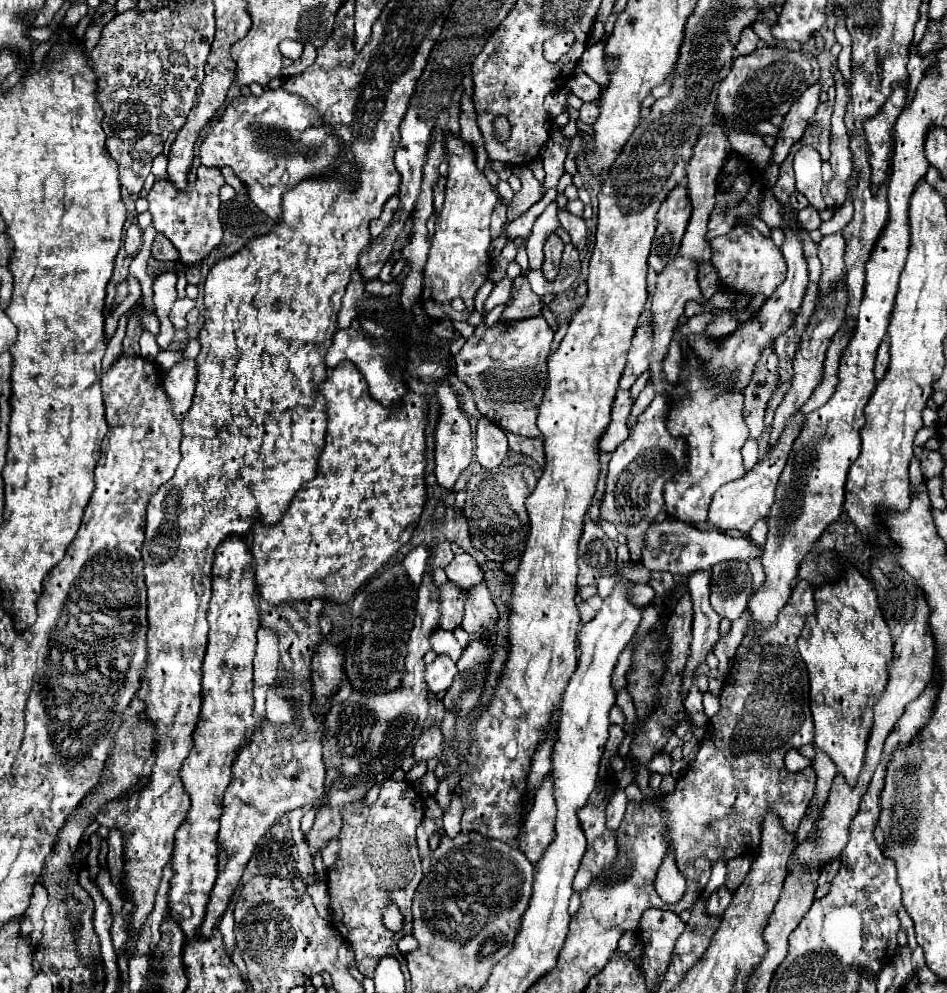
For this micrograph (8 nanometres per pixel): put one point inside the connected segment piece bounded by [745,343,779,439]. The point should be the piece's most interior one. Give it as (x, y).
(764, 381)

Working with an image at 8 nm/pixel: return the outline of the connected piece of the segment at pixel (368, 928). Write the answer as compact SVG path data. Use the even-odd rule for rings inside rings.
M383 779L379 783L379 797L371 807L347 807L347 811L343 811L343 827L339 833L339 841L341 841L339 859L335 861L335 865L327 869L329 873L327 887L331 897L333 927L351 945L355 953L355 967L365 977L373 977L375 967L387 955L403 961L403 955L397 949L397 941L403 935L411 933L411 899L423 877L421 859L419 859L417 841L415 841L415 829L421 823L421 819L424 819L424 810L423 799L419 797L419 793L413 789L409 781L393 781L393 779ZM389 901L397 903L403 915L403 929L399 933L389 931L383 925L383 909Z

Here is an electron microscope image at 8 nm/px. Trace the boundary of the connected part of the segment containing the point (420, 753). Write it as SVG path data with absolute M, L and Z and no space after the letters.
M433 723L429 729L425 729L413 747L413 757L417 763L429 761L433 757L441 759L441 723Z

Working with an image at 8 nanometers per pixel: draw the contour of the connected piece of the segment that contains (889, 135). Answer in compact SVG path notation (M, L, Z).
M909 85L893 87L887 103L879 109L879 115L873 115L871 119L867 119L867 123L863 123L871 163L871 183L875 183L875 187L881 187L887 181L893 155L893 127L907 103L907 95Z

